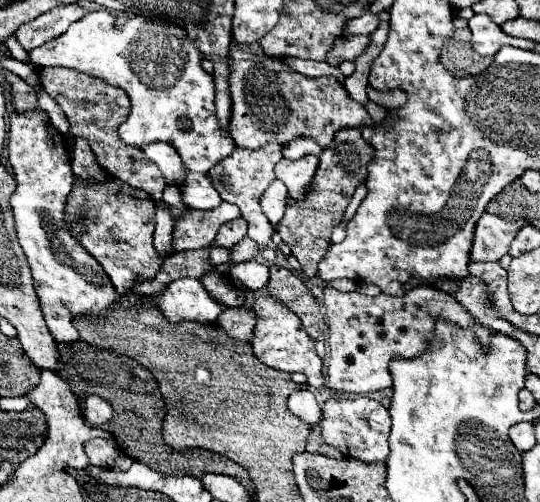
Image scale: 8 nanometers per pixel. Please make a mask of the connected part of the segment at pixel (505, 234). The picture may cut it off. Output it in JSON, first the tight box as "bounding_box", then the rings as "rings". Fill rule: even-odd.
{"bounding_box":[472,213,524,261],"rings":[[[484,213],[478,219],[474,245],[472,245],[472,261],[500,261],[508,253],[512,239],[524,221],[506,221],[502,217]]]}

